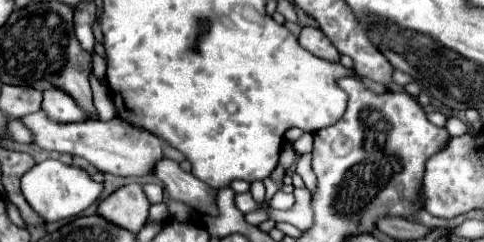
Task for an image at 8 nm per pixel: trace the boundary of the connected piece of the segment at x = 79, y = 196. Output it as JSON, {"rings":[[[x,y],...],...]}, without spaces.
{"rings":[[[47,159],[31,167],[21,177],[21,191],[25,195],[25,201],[31,205],[31,209],[49,223],[49,221],[59,221],[65,217],[73,217],[81,213],[83,209],[87,209],[101,195],[103,183],[93,181],[83,169],[65,165],[57,159]]]}

